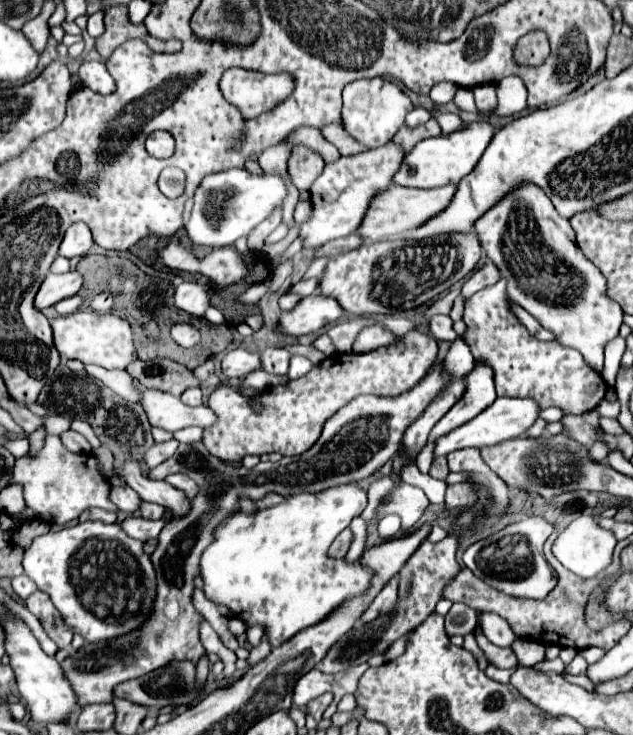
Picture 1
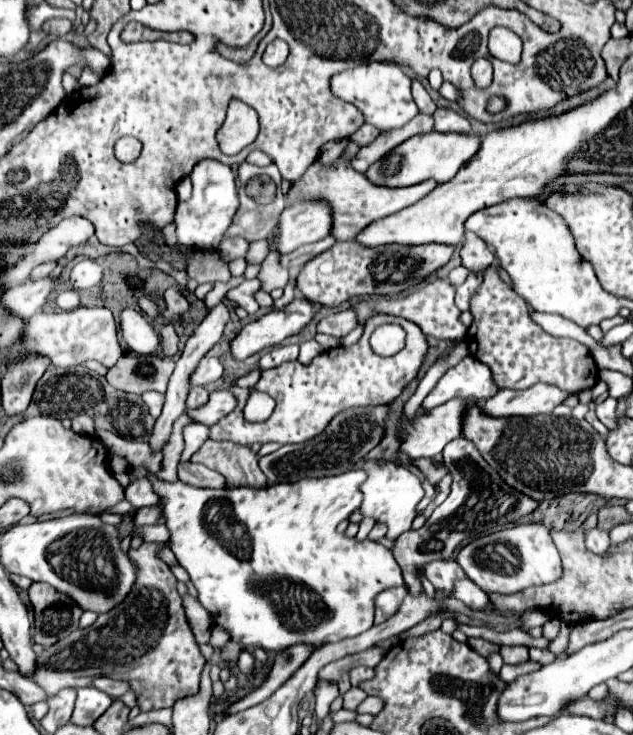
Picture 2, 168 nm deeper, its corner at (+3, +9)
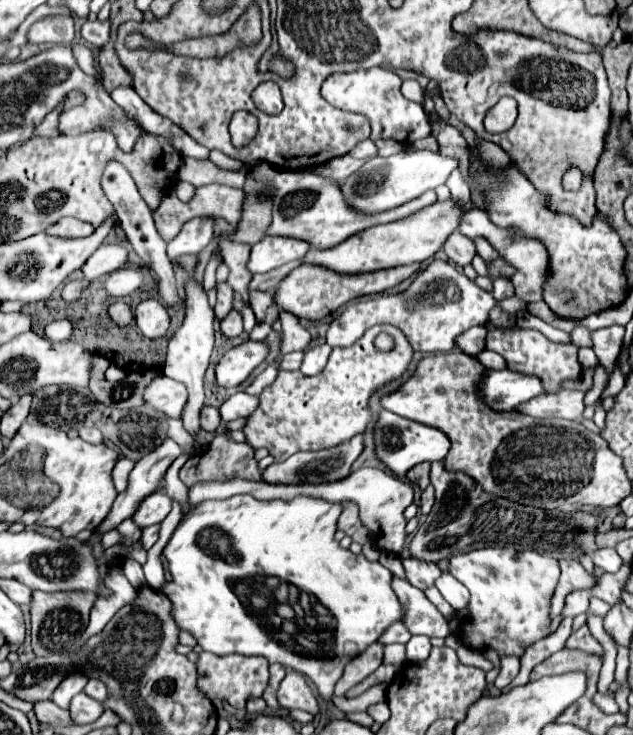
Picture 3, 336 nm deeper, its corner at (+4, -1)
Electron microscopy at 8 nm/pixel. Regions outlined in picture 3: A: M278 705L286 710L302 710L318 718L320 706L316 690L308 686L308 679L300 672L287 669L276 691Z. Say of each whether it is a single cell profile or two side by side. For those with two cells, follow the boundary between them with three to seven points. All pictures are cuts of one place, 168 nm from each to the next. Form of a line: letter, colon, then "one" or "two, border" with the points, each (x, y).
A: one

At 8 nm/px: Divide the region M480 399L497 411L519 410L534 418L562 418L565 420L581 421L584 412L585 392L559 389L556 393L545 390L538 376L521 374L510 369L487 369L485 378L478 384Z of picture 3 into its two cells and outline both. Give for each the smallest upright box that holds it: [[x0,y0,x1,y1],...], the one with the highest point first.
[[478,369,548,411],[515,389,585,421]]

